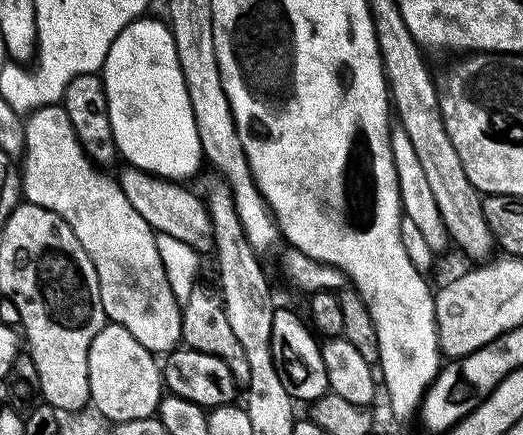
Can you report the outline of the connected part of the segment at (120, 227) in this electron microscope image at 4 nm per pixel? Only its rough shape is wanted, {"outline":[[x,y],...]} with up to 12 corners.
{"outline":[[63,104],[27,114],[22,197],[98,271],[104,316],[182,341],[157,232],[84,154]]}

